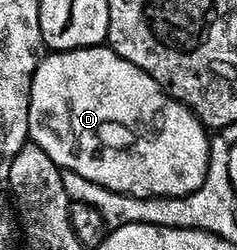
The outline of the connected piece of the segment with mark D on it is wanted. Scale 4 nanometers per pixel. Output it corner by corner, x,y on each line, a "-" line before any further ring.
106,46
52,51
40,59
31,79
29,130
30,143
41,146
60,170
79,174
105,186
105,190
129,194
136,202
141,198
189,194
205,182
209,166
211,141
203,123
181,101
168,96
145,70
125,62

